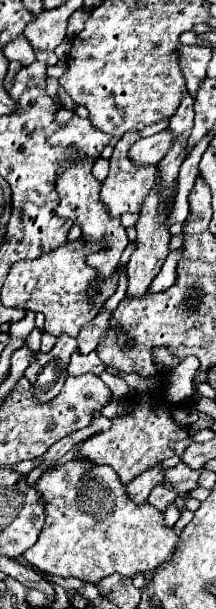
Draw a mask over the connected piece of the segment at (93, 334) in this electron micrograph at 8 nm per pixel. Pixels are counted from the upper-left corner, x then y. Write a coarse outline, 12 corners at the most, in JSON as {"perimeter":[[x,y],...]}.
{"perimeter":[[118,268],[115,294],[99,314],[81,328],[77,336],[79,352],[97,348],[109,326],[109,316],[126,297],[127,277]]}

